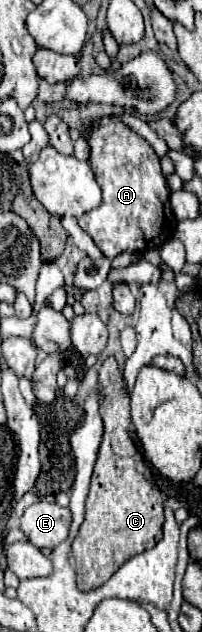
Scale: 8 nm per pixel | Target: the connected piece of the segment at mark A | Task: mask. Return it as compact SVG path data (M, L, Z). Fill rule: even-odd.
M115 115L89 123L87 143L91 149L89 165L101 187L103 203L79 217L79 227L91 235L107 259L123 251L143 253L161 247L175 233L177 219L169 203L169 185L161 169L161 159L153 147Z

